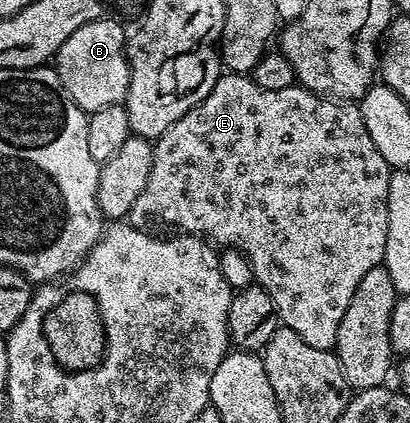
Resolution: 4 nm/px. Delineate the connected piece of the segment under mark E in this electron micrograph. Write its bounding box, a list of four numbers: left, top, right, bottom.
[129,73,392,340]

